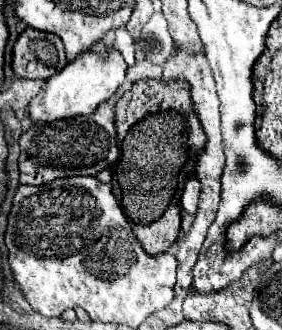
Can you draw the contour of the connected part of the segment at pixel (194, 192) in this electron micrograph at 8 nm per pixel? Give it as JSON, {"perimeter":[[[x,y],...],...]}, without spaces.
{"perimeter":[[[190,178],[190,180],[186,182],[186,186],[184,186],[184,192],[182,192],[182,198],[180,198],[180,204],[182,204],[182,208],[184,208],[186,212],[190,212],[192,216],[196,214],[196,210],[198,210],[198,204],[200,204],[200,190],[202,190],[200,182],[198,182],[196,178]]]}

